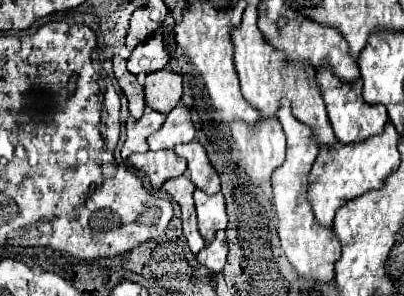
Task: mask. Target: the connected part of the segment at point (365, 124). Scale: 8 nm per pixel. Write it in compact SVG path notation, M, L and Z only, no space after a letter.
M322 63L318 69L318 83L322 87L330 125L342 143L364 141L364 139L380 135L384 131L384 125L388 121L388 113L386 113L384 105L370 105L362 99L362 79L352 81L352 83L344 83L332 73L332 69L328 65Z

